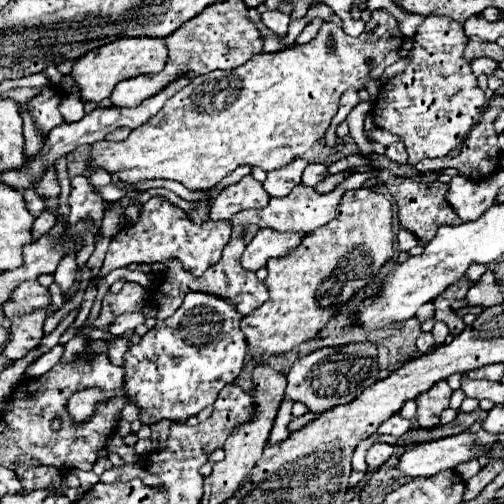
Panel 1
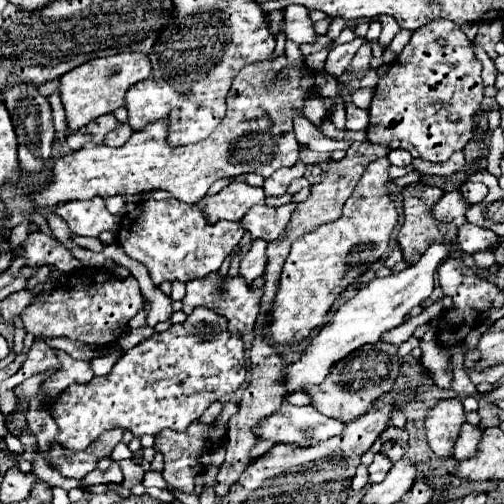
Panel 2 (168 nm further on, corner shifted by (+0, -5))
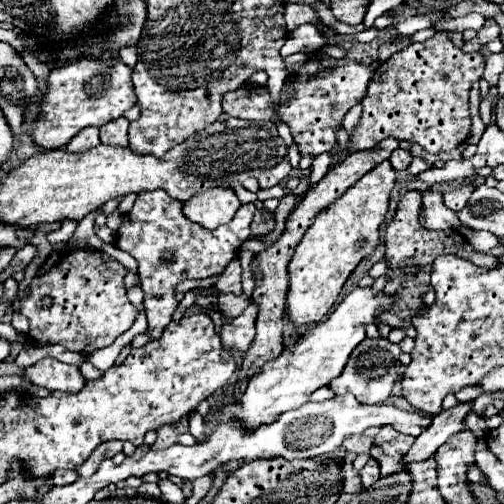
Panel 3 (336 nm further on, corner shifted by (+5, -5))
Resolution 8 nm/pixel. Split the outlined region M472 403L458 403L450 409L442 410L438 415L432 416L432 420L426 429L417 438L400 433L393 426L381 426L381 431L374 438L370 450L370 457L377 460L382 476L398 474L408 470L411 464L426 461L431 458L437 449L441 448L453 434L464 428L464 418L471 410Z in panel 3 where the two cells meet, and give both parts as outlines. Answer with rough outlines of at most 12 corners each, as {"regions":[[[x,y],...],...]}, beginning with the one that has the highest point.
{"regions":[[[472,403],[442,410],[415,438],[402,471],[426,461],[464,428]],[[381,426],[370,457],[382,476],[402,471],[415,442],[393,426]]]}

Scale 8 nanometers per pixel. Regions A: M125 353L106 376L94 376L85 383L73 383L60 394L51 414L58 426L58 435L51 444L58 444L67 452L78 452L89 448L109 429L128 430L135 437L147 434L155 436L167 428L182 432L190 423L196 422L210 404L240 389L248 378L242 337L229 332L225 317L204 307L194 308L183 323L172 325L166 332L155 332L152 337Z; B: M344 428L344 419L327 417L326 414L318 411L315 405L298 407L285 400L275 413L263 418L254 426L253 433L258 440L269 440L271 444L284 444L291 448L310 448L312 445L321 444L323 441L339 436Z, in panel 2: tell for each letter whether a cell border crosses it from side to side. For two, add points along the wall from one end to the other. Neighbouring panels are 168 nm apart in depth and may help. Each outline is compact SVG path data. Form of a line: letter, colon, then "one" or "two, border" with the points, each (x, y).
A: one
B: one

